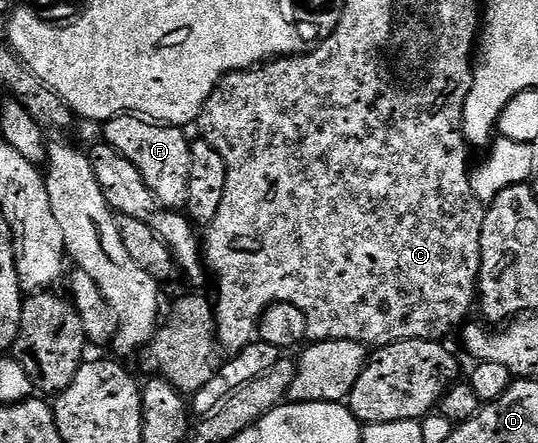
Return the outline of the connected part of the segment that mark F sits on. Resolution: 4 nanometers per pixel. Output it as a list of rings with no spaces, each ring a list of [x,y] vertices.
[[[123,115],[105,122],[101,129],[101,140],[124,155],[124,159],[140,171],[148,191],[152,191],[161,208],[185,210],[188,203],[188,171],[192,171],[192,143],[184,139],[179,126],[163,125],[137,115]]]

